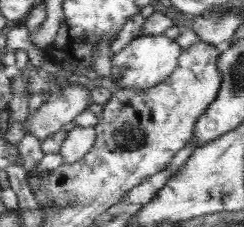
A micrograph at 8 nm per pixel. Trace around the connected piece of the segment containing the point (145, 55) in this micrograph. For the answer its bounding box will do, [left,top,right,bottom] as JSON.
[111,35,183,90]

